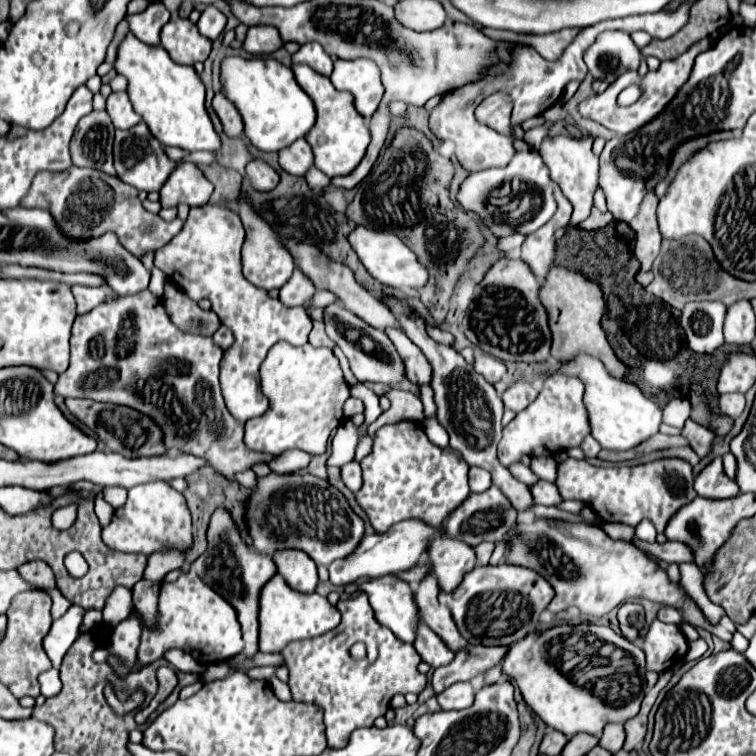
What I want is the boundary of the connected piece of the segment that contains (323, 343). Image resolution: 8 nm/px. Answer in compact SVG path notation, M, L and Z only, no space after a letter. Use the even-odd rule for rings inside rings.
M313 321L313 331L309 333L309 343L315 345L315 347L329 347L329 349L335 349L335 343L327 337L327 333L325 333L321 321Z

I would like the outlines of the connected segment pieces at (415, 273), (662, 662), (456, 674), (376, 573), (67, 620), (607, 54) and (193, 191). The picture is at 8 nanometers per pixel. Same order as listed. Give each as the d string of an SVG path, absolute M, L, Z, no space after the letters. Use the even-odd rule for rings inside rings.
M357 225L351 235L349 235L349 243L353 247L353 251L359 255L361 263L365 265L365 269L381 283L395 287L395 289L417 289L427 281L427 269L419 263L417 255L395 235L389 231L375 231L363 225Z
M653 621L649 627L647 637L641 643L641 649L647 655L647 669L649 671L667 671L677 665L687 653L687 639L679 631L677 625Z
M471 647L471 653L455 653L455 659L449 665L435 669L433 673L433 689L435 693L445 691L453 683L473 681L475 677L485 675L491 667L495 667L503 655L507 655L509 647Z
M401 521L393 525L387 533L381 533L381 535L375 533L375 535L363 537L355 553L351 553L351 557L333 561L329 565L329 581L333 585L349 585L357 581L359 577L371 579L371 577L381 577L387 573L405 573L407 569L411 569L411 565L419 563L419 559L427 551L427 545L435 533L443 533L443 529L433 529L425 525L423 521Z
M71 605L61 619L53 621L49 635L43 641L43 647L49 655L49 659L53 661L55 669L61 667L65 653L69 651L69 647L73 645L73 641L79 635L79 625L81 625L83 613L85 613L85 609L81 609L79 605Z
M605 31L583 55L593 79L615 81L621 73L639 67L641 51L623 31Z
M185 161L171 173L159 193L163 207L177 207L181 203L189 207L201 207L209 201L213 185L195 163Z

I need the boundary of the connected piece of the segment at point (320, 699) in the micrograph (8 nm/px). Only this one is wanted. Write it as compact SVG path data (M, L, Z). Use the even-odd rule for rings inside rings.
M359 593L353 599L341 601L341 625L331 629L331 633L311 637L307 641L293 641L283 649L283 659L289 669L289 689L293 701L303 701L303 703L315 703L323 707L325 711L325 727L331 729L337 735L349 735L351 731L359 727L371 727L373 721L379 715L385 715L389 709L389 701L393 695L401 693L421 693L427 685L427 675L417 671L417 665L421 661L419 653L415 651L413 645L403 645L387 627L379 625L379 621L373 615L373 609L367 601L367 593ZM355 643L363 643L367 647L367 655L363 659L353 659L351 657L351 647Z

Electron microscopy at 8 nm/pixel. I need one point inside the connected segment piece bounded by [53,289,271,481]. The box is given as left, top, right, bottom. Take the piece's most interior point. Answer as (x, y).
(126, 351)

